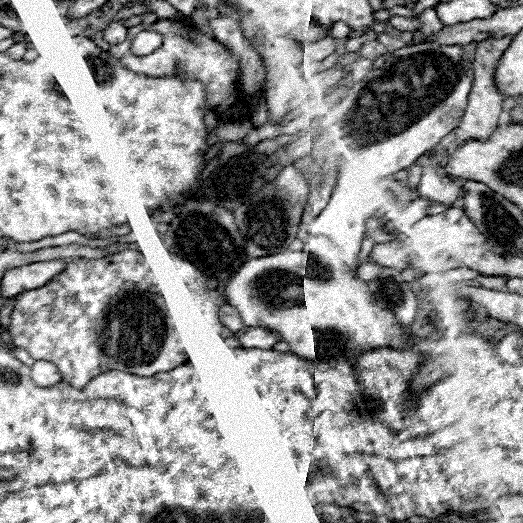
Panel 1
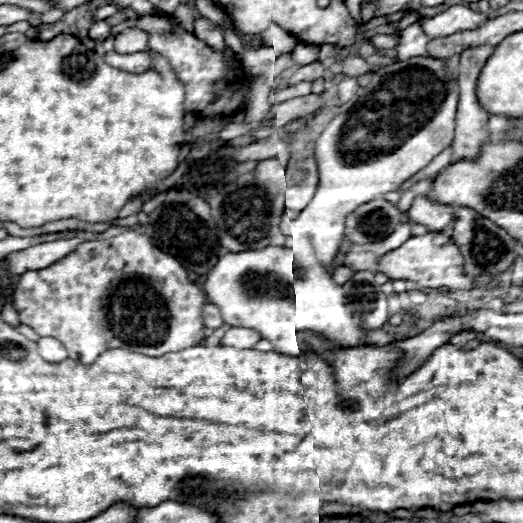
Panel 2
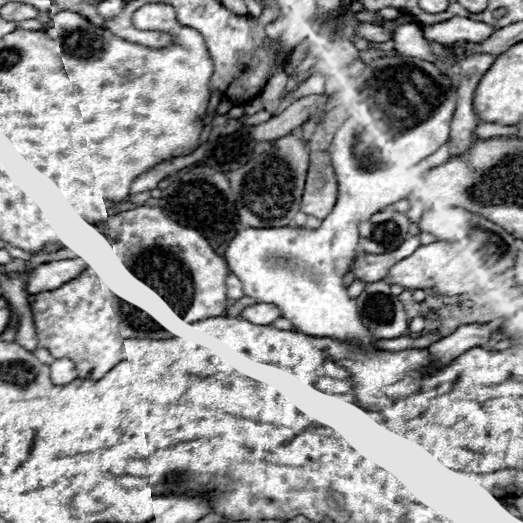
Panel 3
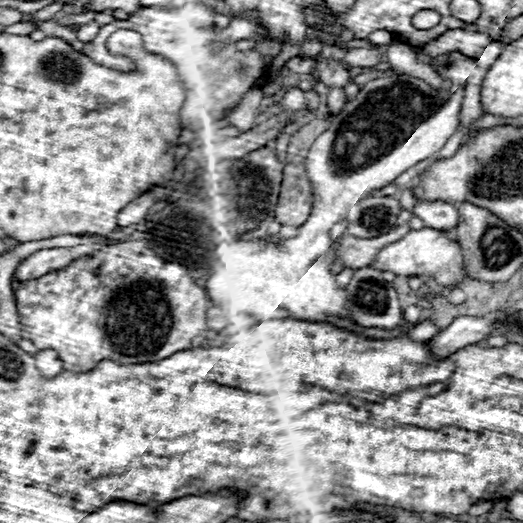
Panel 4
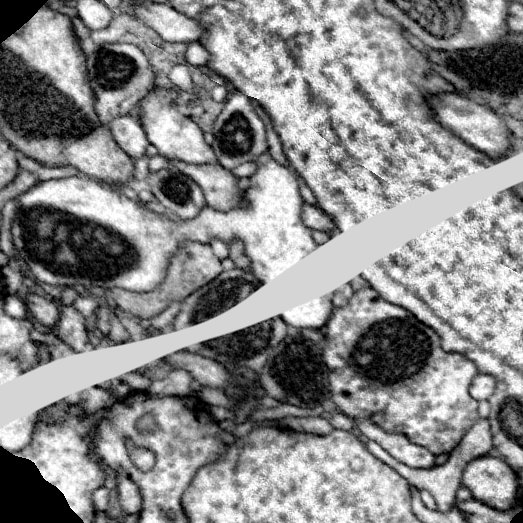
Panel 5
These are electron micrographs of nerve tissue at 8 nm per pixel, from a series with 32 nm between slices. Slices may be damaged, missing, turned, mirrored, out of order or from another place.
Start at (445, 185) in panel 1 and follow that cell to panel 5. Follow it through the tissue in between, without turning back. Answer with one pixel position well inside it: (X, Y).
(127, 131)

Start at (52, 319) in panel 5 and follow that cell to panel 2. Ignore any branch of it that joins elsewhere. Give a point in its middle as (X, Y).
(381, 41)

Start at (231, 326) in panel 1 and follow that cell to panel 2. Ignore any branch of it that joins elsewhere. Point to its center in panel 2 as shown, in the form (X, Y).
(211, 318)

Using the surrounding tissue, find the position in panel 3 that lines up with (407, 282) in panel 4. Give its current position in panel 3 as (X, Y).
(413, 294)

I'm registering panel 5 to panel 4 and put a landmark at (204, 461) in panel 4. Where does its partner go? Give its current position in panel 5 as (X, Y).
(437, 156)

